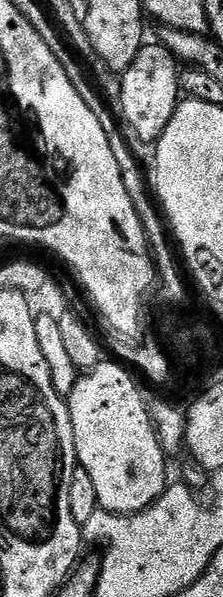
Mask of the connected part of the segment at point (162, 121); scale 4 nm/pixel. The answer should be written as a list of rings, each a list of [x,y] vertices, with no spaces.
[[[146,43],[135,57],[134,64],[122,75],[121,110],[126,122],[143,142],[154,144],[169,124],[181,100],[179,64],[162,46]]]

